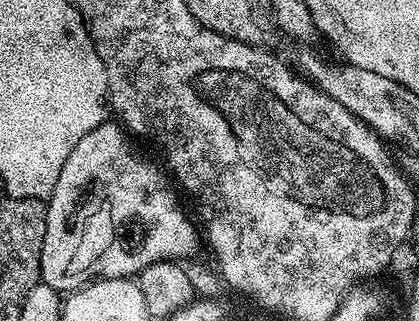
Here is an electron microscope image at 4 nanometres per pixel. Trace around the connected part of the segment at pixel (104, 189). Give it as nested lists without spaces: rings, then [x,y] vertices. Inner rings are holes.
[[[102,123],[94,130],[90,130],[90,134],[86,134],[86,138],[82,138],[82,142],[78,142],[78,146],[74,146],[74,150],[70,150],[70,158],[66,158],[66,162],[62,166],[62,174],[58,174],[58,182],[54,186],[52,195],[47,197],[46,200],[46,207],[48,210],[46,214],[46,238],[42,238],[42,254],[40,255],[40,280],[43,284],[50,286],[56,292],[61,294],[73,293],[76,289],[82,288],[89,282],[95,281],[97,278],[136,278],[139,277],[142,270],[146,270],[150,265],[157,264],[163,260],[175,260],[177,262],[187,261],[187,256],[194,255],[196,247],[198,247],[199,244],[201,247],[201,233],[198,231],[194,220],[194,225],[192,225],[191,218],[180,209],[180,200],[176,197],[177,189],[174,187],[169,173],[165,171],[159,163],[156,165],[154,161],[147,160],[144,156],[139,156],[139,154],[136,153],[135,146],[132,145],[131,142],[133,143],[129,133],[125,131],[119,123]]]

